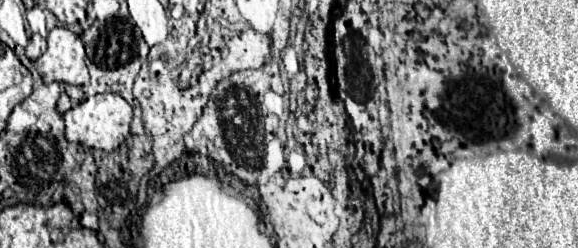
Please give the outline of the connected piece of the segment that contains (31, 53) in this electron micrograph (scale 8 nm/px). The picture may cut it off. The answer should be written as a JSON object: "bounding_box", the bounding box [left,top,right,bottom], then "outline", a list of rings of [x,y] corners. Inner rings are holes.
{"bounding_box":[25,34,45,60],"outline":[[[33,34],[29,38],[29,44],[25,46],[25,54],[27,54],[29,60],[37,60],[41,56],[43,48],[45,48],[45,38],[41,38],[39,34]]]}

